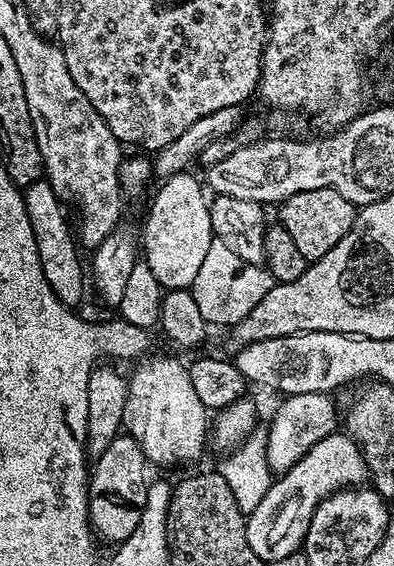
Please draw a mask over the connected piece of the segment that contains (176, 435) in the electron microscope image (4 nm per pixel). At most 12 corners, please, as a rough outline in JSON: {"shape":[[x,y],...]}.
{"shape":[[150,356],[122,428],[153,466],[200,457],[209,411],[188,366]]}

